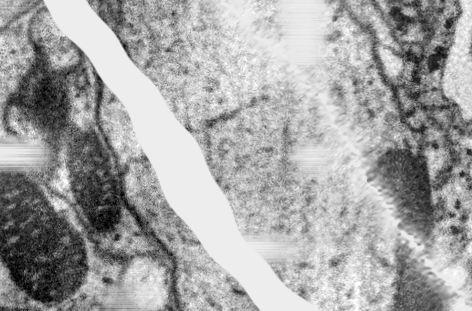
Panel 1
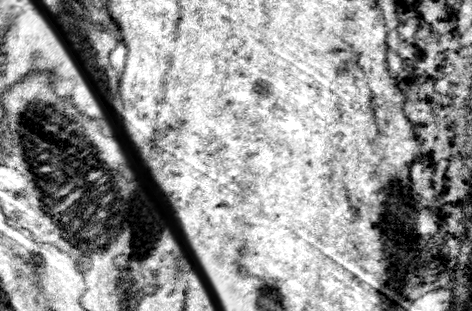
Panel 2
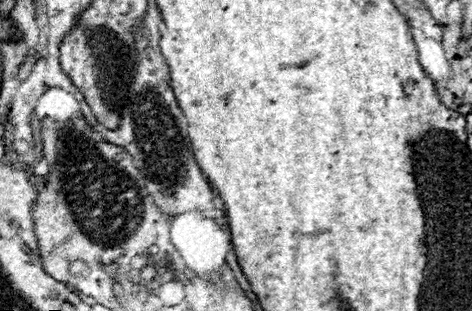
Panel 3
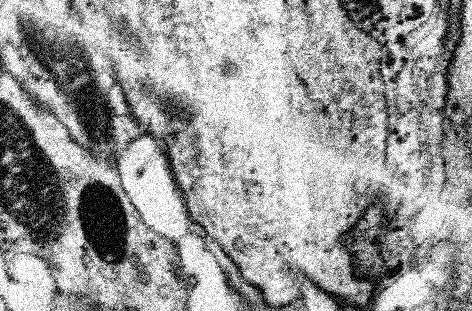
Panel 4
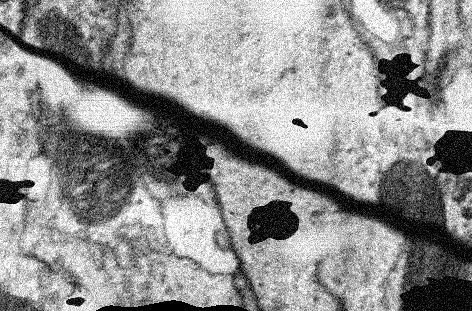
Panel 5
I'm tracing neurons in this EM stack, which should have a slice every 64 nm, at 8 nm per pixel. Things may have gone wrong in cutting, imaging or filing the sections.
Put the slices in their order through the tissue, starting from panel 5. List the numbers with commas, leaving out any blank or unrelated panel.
5, 3, 1, 2, 4

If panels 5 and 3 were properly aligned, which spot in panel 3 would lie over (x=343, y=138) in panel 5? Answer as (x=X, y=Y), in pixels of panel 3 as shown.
(x=371, y=113)

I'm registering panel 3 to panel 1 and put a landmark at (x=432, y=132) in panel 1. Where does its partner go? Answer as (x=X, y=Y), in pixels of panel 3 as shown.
(x=471, y=113)

